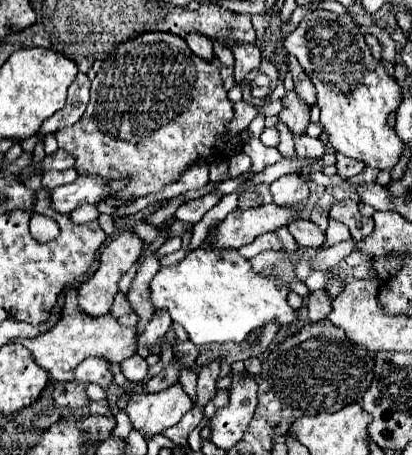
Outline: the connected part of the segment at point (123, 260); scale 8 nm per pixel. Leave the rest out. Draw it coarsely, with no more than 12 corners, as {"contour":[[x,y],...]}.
{"contour":[[121,233],[105,247],[99,271],[79,285],[79,307],[109,313],[119,279],[139,259],[143,239]]}

